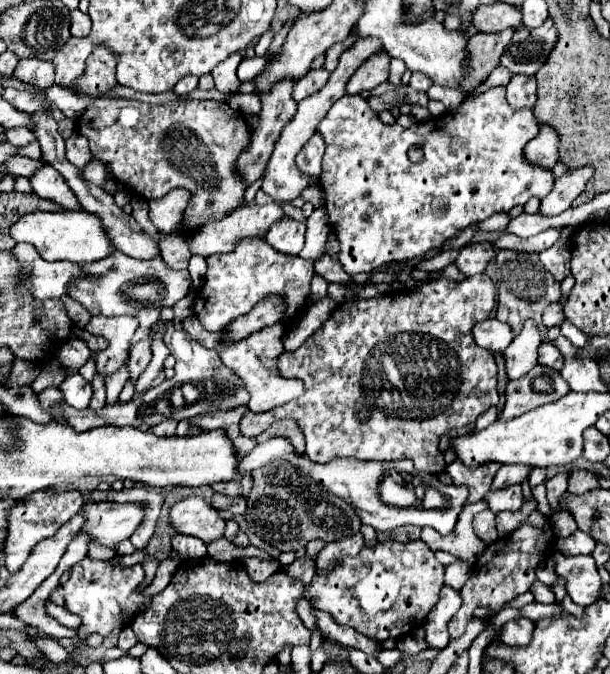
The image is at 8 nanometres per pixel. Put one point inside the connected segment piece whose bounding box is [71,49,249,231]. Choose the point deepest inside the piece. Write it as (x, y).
(154, 148)

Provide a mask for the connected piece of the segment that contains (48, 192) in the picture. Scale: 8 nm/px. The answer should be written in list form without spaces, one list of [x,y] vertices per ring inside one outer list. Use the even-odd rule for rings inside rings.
[[[43,163],[33,175],[31,175],[31,187],[33,191],[43,197],[43,199],[51,199],[59,205],[63,205],[65,209],[81,209],[75,193],[69,189],[67,181],[63,179],[63,175],[57,173],[57,169],[53,169],[51,165]]]

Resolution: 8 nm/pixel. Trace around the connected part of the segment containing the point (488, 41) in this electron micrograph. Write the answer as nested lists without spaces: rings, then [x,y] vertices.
[[[505,29],[501,33],[475,33],[469,39],[469,65],[471,81],[479,77],[489,77],[489,73],[499,65],[499,57],[511,41],[515,29]]]

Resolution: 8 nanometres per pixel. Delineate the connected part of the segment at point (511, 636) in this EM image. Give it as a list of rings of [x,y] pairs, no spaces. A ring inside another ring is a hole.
[[[513,619],[509,623],[503,625],[503,643],[507,645],[529,645],[531,637],[533,637],[533,629],[535,629],[535,621],[531,619]]]

